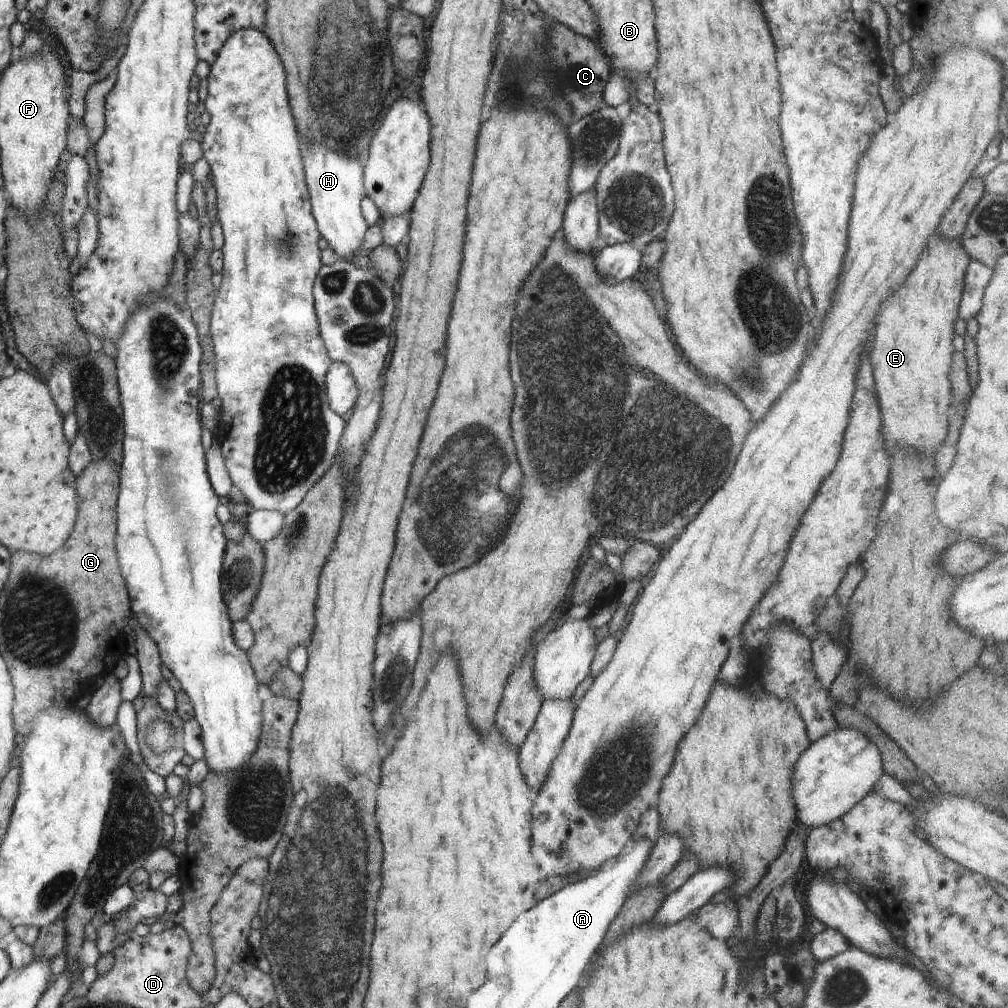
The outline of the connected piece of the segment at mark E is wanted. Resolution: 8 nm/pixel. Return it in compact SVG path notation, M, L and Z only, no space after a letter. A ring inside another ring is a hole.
M970 177L964 184L958 196L948 208L948 212L942 216L939 228L925 246L925 251L920 258L921 262L912 269L908 280L898 288L896 294L884 300L880 304L880 312L876 314L874 323L872 348L868 353L868 360L872 365L876 394L880 400L882 410L882 426L884 436L890 444L890 450L894 450L896 444L912 448L922 454L934 454L938 444L946 438L948 432L948 420L950 406L952 406L952 388L949 379L953 354L952 344L954 324L958 318L962 291L964 290L964 276L971 258L966 254L961 245L961 238L966 230L968 217L982 196L984 196L984 181L981 178Z

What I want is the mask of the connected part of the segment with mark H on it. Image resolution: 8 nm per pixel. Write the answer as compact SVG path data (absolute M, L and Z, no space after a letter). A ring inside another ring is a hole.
M300 142L300 154L304 160L311 211L318 225L318 232L328 242L328 248L336 252L340 260L354 264L357 254L363 254L362 242L369 227L360 210L360 201L365 197L363 164L355 156L334 152L326 144L318 142L312 144Z

